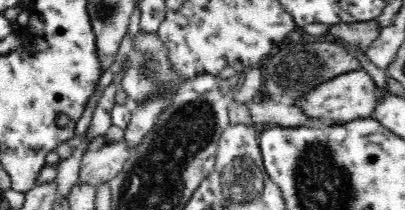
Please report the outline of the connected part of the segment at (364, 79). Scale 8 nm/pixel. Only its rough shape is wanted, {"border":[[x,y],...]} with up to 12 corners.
{"border":[[359,68],[319,84],[299,102],[318,126],[372,117],[373,78]]}

